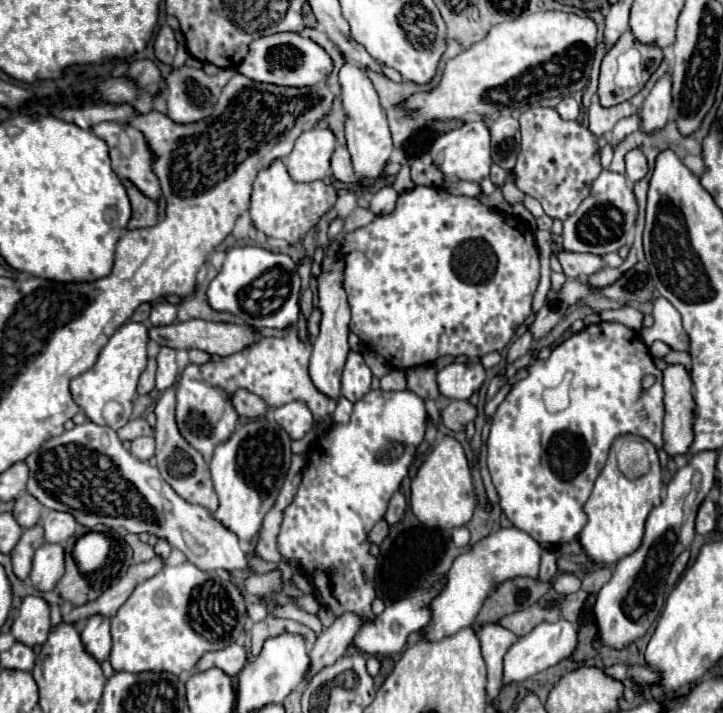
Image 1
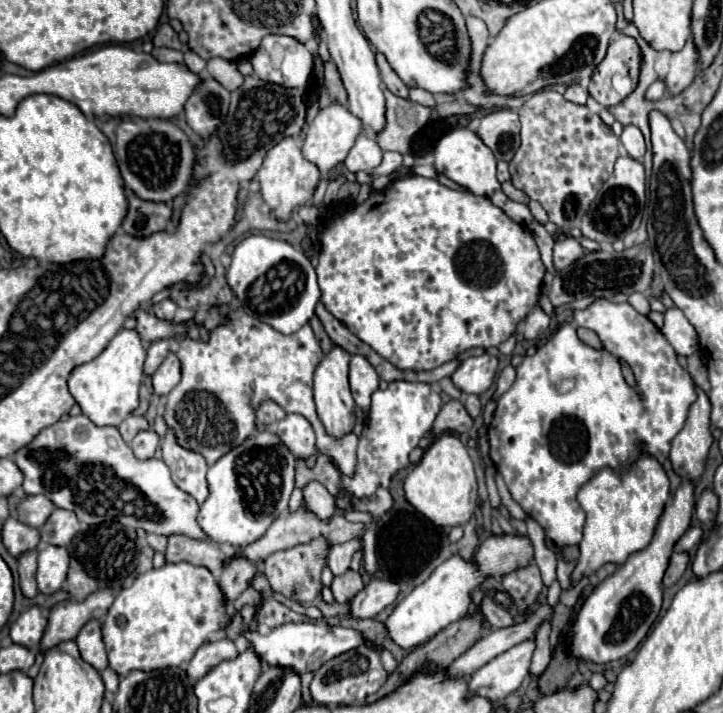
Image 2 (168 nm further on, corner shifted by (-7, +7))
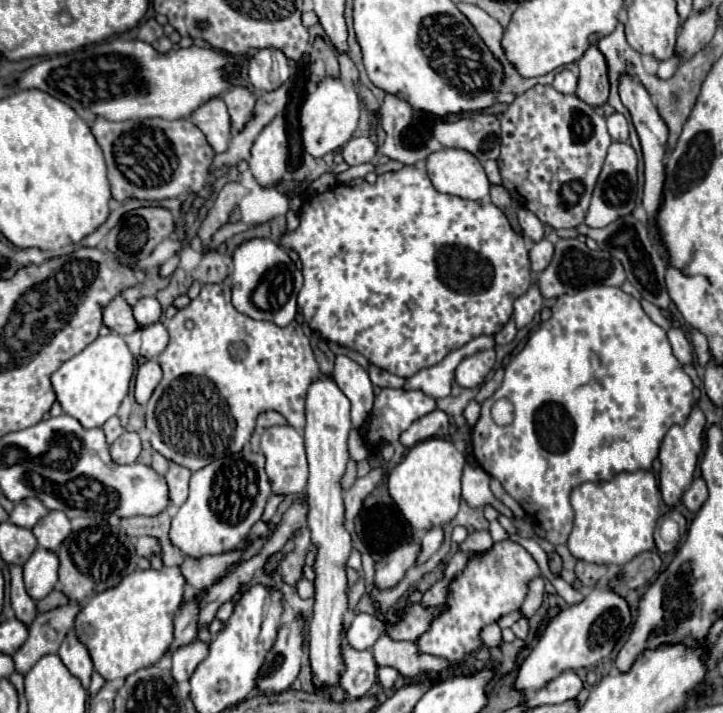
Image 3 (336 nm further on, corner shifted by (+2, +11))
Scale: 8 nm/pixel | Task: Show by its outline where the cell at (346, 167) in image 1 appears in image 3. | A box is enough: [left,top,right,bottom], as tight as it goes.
[342,136,378,166]

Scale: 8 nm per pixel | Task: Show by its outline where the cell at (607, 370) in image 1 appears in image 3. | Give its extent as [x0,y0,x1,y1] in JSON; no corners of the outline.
[472,286,694,544]

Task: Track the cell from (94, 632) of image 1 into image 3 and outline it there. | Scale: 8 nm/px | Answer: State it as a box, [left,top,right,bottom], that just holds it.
[58,630,94,688]

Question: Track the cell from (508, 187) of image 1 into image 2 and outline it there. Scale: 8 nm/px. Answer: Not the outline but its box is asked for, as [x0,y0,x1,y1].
[501,182,529,204]

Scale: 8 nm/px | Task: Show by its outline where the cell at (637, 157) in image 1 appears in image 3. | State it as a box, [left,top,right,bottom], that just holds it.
[606,114,628,142]

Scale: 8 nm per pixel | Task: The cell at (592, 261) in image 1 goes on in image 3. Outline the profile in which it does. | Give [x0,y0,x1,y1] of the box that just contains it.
[530,240,554,272]

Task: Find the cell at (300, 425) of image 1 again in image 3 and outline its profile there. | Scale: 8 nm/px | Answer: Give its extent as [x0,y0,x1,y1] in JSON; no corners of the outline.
[260,424,308,494]

